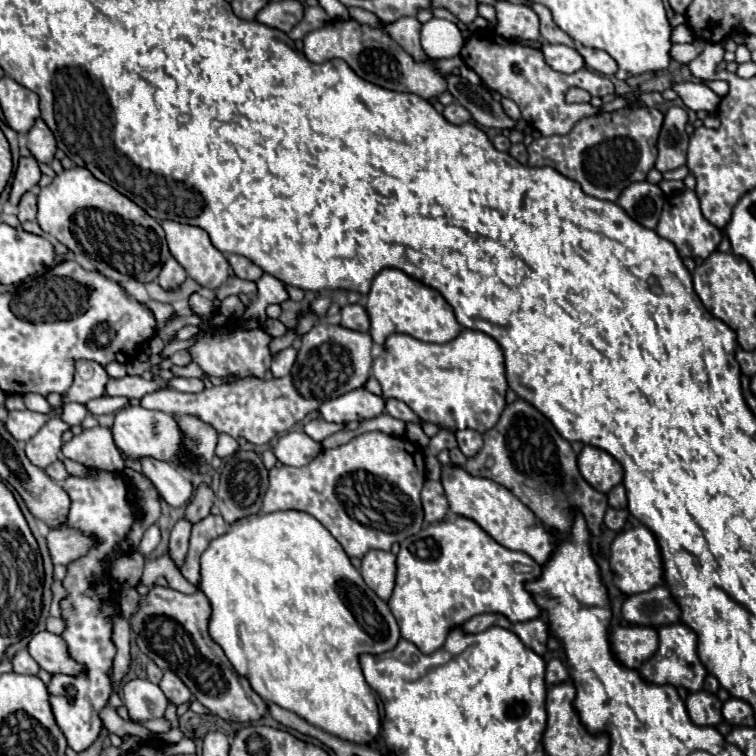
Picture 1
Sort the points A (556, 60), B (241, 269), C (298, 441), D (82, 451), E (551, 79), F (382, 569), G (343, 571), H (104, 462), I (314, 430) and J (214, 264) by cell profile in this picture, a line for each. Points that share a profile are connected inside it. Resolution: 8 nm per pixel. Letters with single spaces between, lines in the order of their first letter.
A
B
C
D H
E
F
G
I
J

